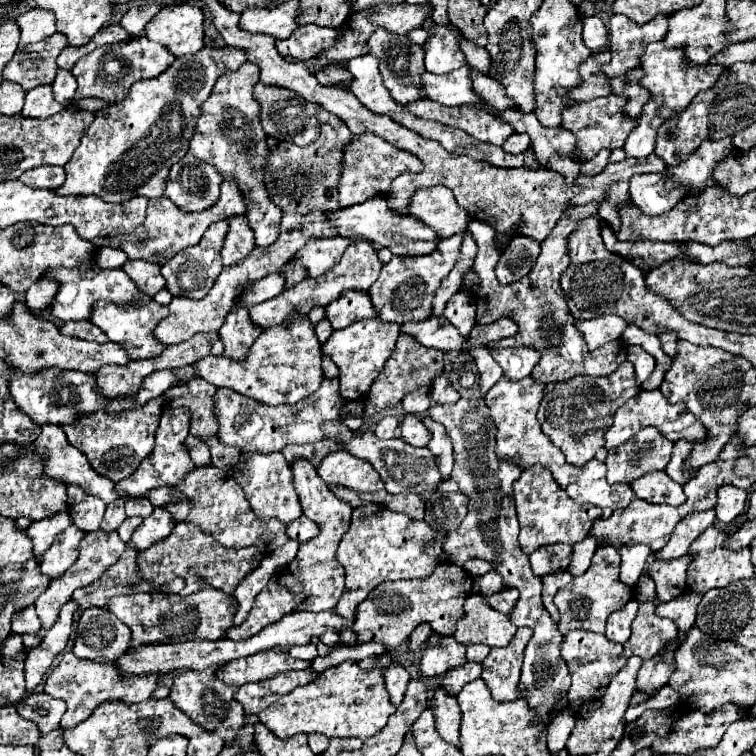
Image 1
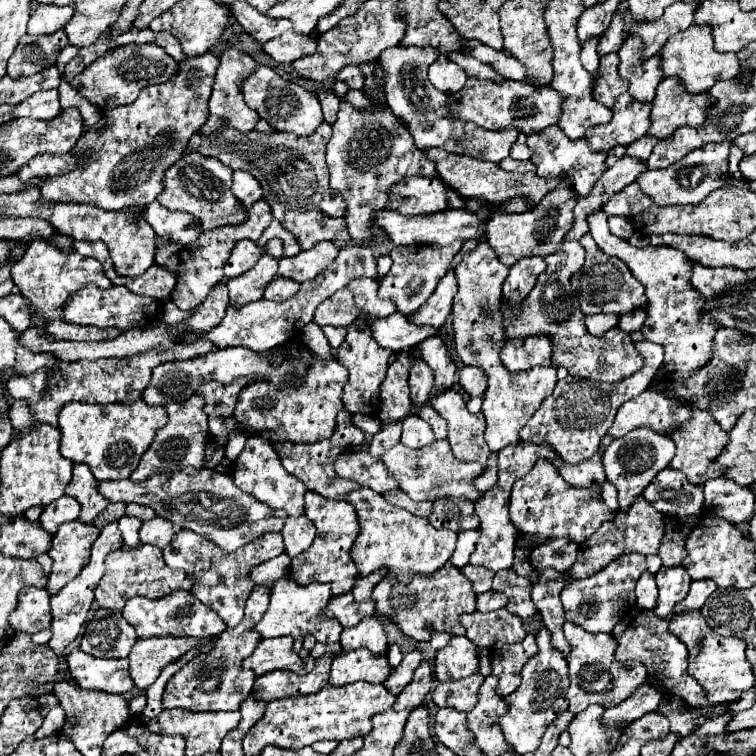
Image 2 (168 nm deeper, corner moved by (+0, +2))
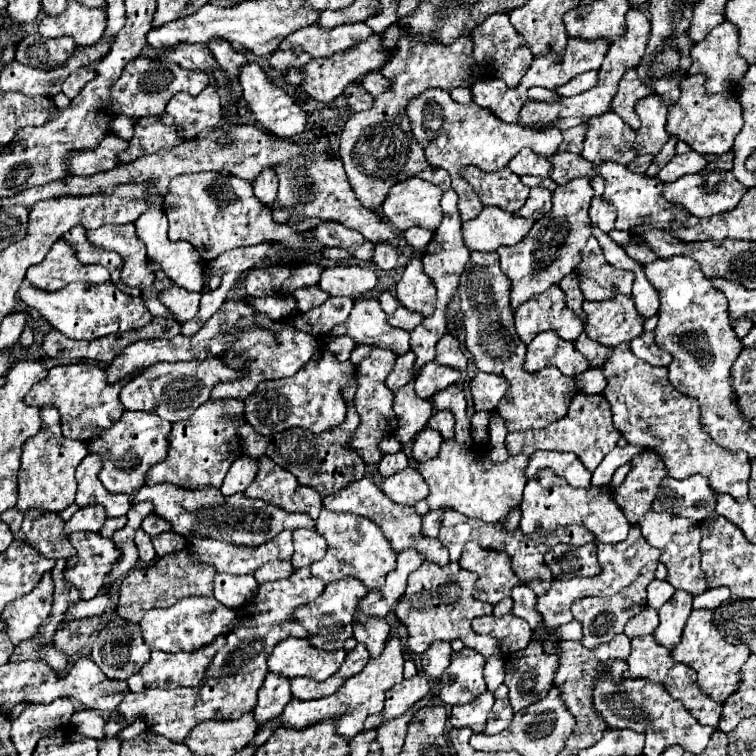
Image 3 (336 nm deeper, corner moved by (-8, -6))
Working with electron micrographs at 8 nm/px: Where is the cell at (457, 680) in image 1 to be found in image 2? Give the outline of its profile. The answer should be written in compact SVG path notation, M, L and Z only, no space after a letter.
M472 674L464 680L446 680L436 686L432 700L438 708L454 708L458 712L470 712L478 702L478 688L482 686L482 674Z

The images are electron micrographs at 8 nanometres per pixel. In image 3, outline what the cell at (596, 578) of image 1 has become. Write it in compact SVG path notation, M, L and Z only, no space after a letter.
M656 562L646 564L642 568L640 576L628 588L622 588L620 594L616 594L616 596L608 596L608 598L580 598L580 600L576 600L572 604L572 614L582 624L582 630L584 630L582 644L586 648L596 648L596 646L606 644L608 640L612 640L616 634L622 634L626 622L632 616L640 614L642 608L646 608L646 588L654 580L654 570L656 570Z

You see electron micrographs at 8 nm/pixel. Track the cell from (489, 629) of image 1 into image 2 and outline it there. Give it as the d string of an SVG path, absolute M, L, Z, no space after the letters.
M494 610L488 614L472 612L460 616L460 622L466 628L466 638L484 648L502 648L520 642L526 636L520 618L508 610Z

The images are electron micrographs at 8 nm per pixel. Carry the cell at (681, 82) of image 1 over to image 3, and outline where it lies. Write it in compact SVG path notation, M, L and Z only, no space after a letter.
M722 22L720 26L716 26L704 40L696 42L690 50L692 56L692 66L688 68L688 76L696 76L702 74L706 78L706 92L708 94L716 94L716 92L724 92L730 86L738 84L738 80L744 76L744 72L748 70L748 62L744 58L738 56L738 30L734 24L730 22Z

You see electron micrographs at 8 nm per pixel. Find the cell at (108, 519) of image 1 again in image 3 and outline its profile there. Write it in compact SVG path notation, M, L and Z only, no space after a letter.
M118 516L118 518L108 518L106 522L104 522L104 526L102 526L102 530L100 530L100 534L104 536L104 538L110 538L116 530L120 530L120 528L124 528L124 524L126 524L126 516Z

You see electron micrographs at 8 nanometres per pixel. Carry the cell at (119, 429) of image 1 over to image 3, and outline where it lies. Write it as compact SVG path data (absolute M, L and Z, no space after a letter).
M124 410L120 420L112 424L112 428L98 432L98 438L86 440L88 454L98 454L102 458L100 480L108 492L134 494L140 486L144 486L146 472L166 458L168 436L172 432L172 424L158 418L152 412L130 412Z

